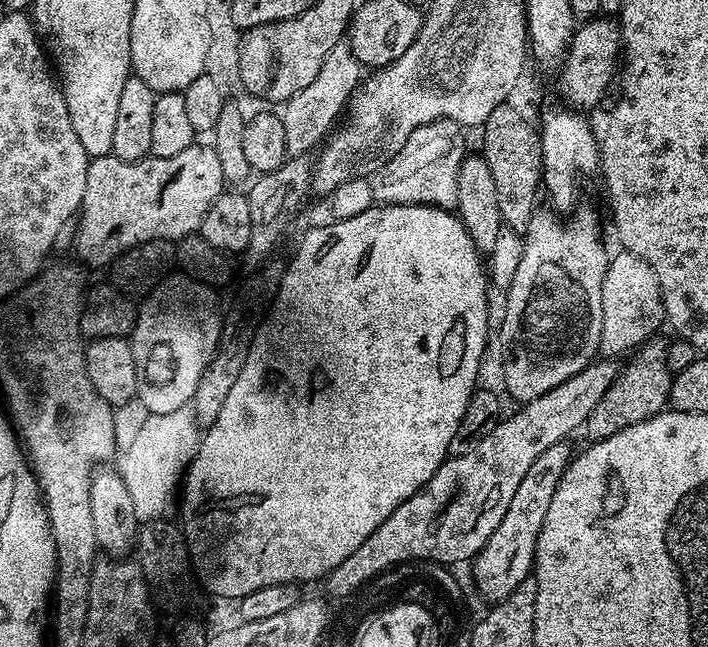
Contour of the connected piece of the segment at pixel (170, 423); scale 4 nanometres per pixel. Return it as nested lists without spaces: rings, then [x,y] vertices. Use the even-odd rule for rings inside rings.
[[[191,407],[174,410],[174,414],[148,414],[136,428],[136,433],[119,453],[118,471],[130,494],[137,521],[171,521],[178,512],[178,497],[182,481],[200,445],[201,431],[196,427]]]

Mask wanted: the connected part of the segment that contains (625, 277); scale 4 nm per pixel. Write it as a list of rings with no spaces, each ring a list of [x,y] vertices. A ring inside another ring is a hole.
[[[620,250],[609,259],[606,278],[602,282],[602,334],[600,335],[600,352],[608,358],[620,358],[623,352],[631,353],[640,347],[653,334],[659,333],[660,323],[665,323],[664,303],[654,270],[642,258]]]

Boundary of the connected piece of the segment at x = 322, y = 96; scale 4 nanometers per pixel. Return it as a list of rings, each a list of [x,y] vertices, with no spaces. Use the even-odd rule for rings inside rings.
[[[346,42],[336,44],[334,50],[326,54],[326,62],[322,62],[322,70],[318,70],[314,82],[310,82],[306,90],[298,90],[298,94],[294,94],[294,98],[290,98],[283,105],[288,156],[308,156],[311,148],[315,149],[337,127],[352,93],[362,83],[360,72],[362,73],[362,66]]]

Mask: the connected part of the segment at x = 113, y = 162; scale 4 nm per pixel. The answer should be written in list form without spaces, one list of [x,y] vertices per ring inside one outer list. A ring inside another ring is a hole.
[[[194,143],[182,150],[182,154],[174,154],[170,158],[151,154],[143,160],[123,160],[111,154],[91,157],[86,174],[86,190],[78,213],[80,225],[76,228],[77,250],[92,264],[108,264],[130,249],[147,244],[149,240],[180,242],[185,236],[199,233],[200,224],[206,218],[210,206],[226,188],[218,154],[215,148],[204,144]]]

